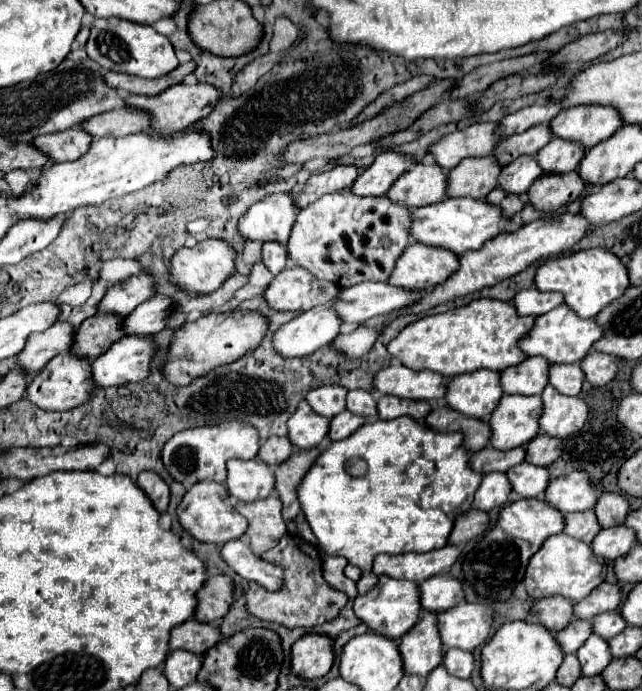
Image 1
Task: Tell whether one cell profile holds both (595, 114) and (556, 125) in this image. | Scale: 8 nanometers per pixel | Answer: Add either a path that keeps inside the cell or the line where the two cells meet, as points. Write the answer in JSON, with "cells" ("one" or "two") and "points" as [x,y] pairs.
{"cells":"one","points":[[583,130]]}

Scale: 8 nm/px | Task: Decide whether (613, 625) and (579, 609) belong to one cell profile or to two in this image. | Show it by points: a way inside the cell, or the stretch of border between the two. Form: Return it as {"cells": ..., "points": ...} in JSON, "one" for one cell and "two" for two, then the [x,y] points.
{"cells":"two","points":[[590,621],[591,619],[593,619],[593,617],[596,617],[601,613],[607,611],[616,611],[619,609]]}

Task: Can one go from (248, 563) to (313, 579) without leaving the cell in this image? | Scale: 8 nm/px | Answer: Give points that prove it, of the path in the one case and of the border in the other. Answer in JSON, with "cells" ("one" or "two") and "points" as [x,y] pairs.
{"cells":"two","points":[[249,582],[258,583],[269,591],[278,591],[283,584],[283,570],[268,561],[263,561],[261,556]]}

